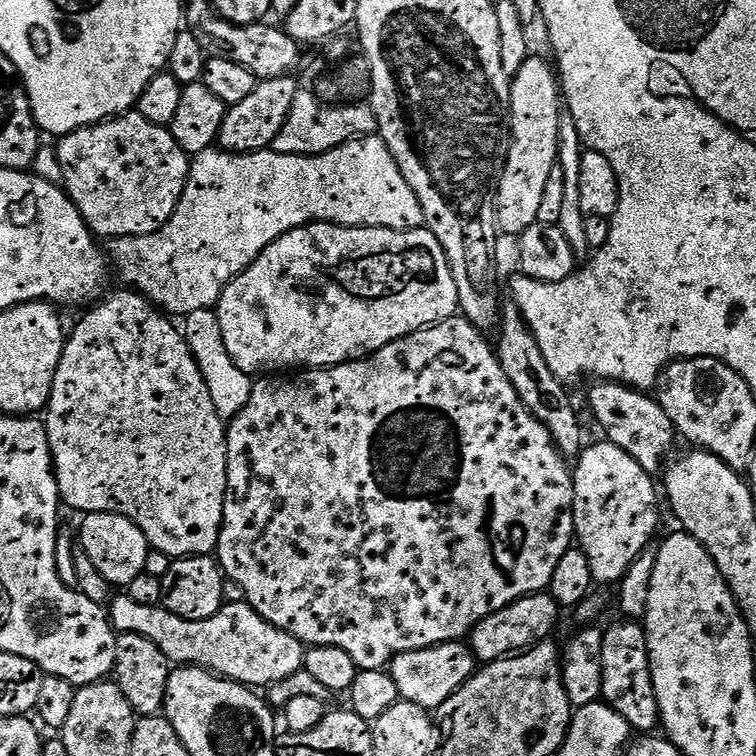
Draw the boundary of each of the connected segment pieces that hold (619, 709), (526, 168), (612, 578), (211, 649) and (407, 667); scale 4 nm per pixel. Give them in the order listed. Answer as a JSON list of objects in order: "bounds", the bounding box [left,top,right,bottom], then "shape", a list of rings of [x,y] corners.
[{"bounds":[600,618,660,734],"shape":[[[632,618],[621,621],[621,624],[612,624],[603,629],[600,695],[603,703],[610,705],[622,718],[626,718],[629,729],[636,731],[637,728],[637,733],[648,734],[655,729],[652,727],[657,727],[660,718],[650,671],[648,639],[643,623]]]},{"bounds":[496,54,562,238],"shape":[[[532,54],[522,66],[515,69],[510,83],[510,151],[508,161],[504,163],[504,170],[498,181],[498,200],[496,218],[498,228],[512,238],[519,237],[520,233],[538,221],[538,206],[542,203],[542,190],[546,190],[546,178],[550,178],[550,170],[557,167],[556,146],[558,144],[558,118],[562,111],[562,92],[558,87],[558,76],[553,65],[543,60],[543,55]]]},{"bounds":[574,442,656,585],"shape":[[[607,442],[601,444],[590,443],[580,453],[574,464],[574,518],[575,539],[578,546],[586,554],[590,564],[590,574],[597,585],[612,584],[624,579],[626,570],[642,554],[647,544],[653,541],[656,532],[656,488],[652,485],[653,477],[644,471],[626,450]]]},{"bounds":[110,594,305,686],"shape":[[[116,594],[110,600],[110,605],[112,604],[110,619],[117,633],[138,634],[142,638],[154,642],[154,646],[158,646],[158,650],[162,650],[162,654],[166,654],[166,658],[173,665],[205,668],[207,672],[214,672],[226,680],[233,680],[236,684],[279,686],[295,672],[303,669],[305,645],[301,644],[299,640],[295,640],[290,634],[278,630],[270,622],[263,620],[247,602],[239,603],[225,603],[224,607],[218,610],[218,614],[214,614],[212,618],[187,620],[178,618],[178,614],[170,614],[170,610],[166,610],[160,604],[142,605],[127,594],[121,594],[121,596]]]},{"bounds":[386,642,478,710],"shape":[[[453,642],[402,652],[388,661],[386,671],[397,686],[399,699],[435,710],[472,676],[477,667],[478,661],[471,647],[464,642]]]}]

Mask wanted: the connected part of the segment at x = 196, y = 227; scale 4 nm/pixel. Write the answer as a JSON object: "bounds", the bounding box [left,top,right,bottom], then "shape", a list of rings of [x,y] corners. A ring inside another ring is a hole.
{"bounds":[110,90,424,318],"shape":[[[300,90],[297,97],[294,98],[293,106],[290,107],[289,117],[286,118],[285,125],[279,130],[278,136],[274,138],[270,148],[271,150],[246,153],[209,150],[196,155],[188,170],[188,185],[184,187],[184,193],[170,218],[170,222],[166,222],[166,226],[162,226],[154,234],[118,236],[111,241],[110,264],[115,275],[117,272],[128,283],[125,285],[131,286],[135,291],[147,296],[153,304],[159,306],[165,313],[171,314],[173,317],[177,316],[176,318],[183,318],[189,316],[194,310],[215,309],[216,305],[220,303],[220,296],[228,283],[240,275],[245,268],[249,268],[262,254],[262,250],[266,250],[266,246],[270,246],[280,236],[286,235],[295,228],[303,228],[304,225],[313,222],[342,224],[349,228],[393,228],[399,232],[408,232],[412,228],[424,227],[422,206],[418,202],[414,190],[410,190],[406,178],[402,178],[402,170],[398,170],[386,142],[377,134],[376,115],[371,103],[325,104],[315,91]]]}

